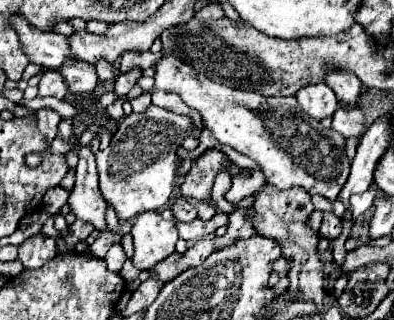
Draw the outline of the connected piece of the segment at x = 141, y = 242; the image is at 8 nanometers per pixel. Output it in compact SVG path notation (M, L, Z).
M159 212L139 214L133 222L131 236L135 248L131 262L139 270L153 268L157 262L165 260L169 254L175 252L177 228L173 222L161 218Z

